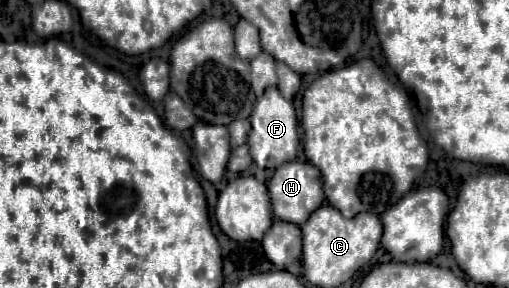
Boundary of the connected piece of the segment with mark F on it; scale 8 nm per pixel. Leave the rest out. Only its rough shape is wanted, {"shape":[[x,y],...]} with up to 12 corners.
{"shape":[[275,86],[255,102],[249,150],[259,168],[295,160],[299,134]]}

